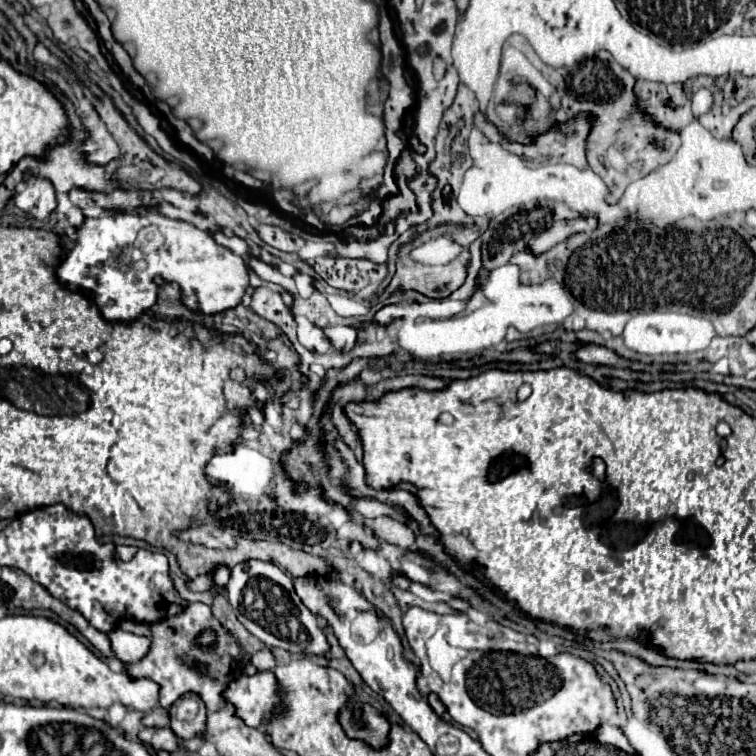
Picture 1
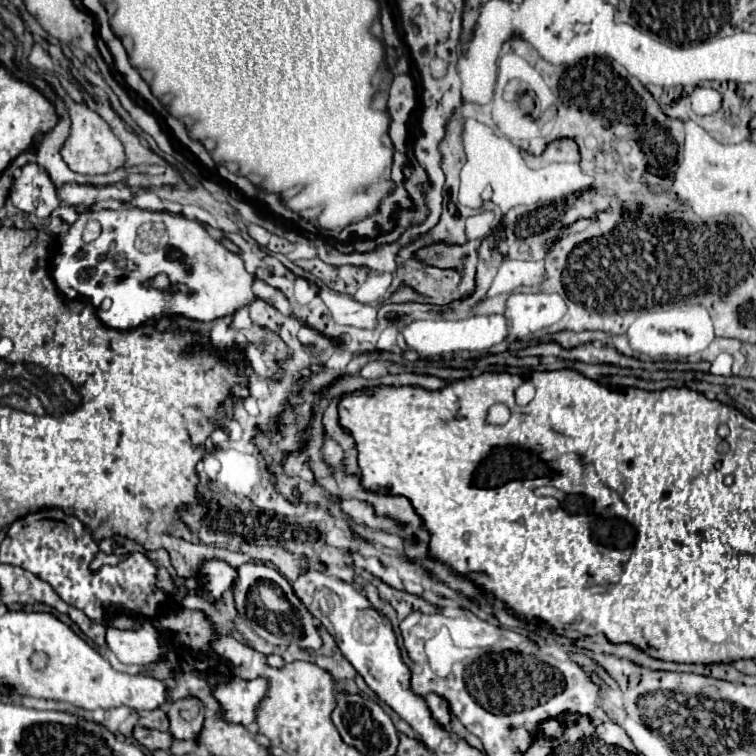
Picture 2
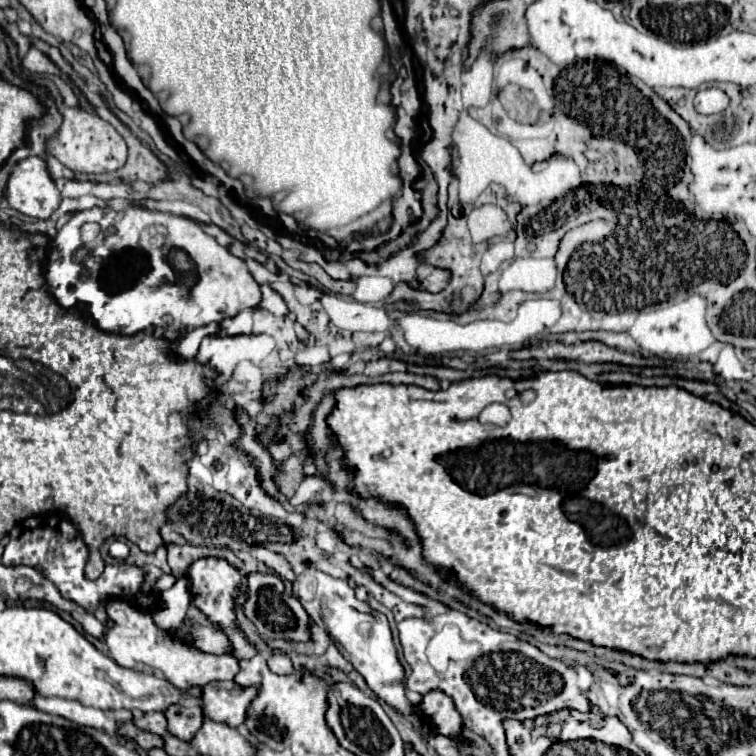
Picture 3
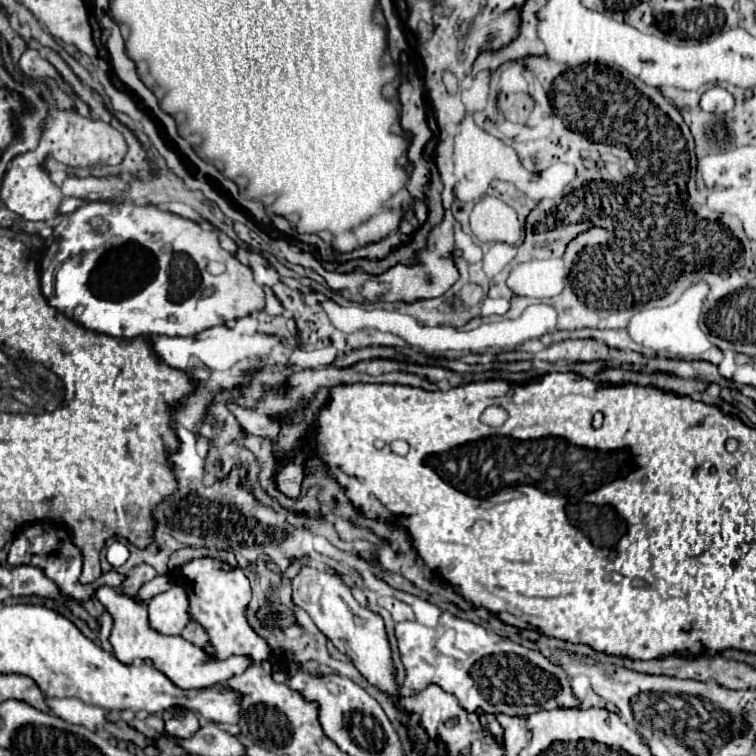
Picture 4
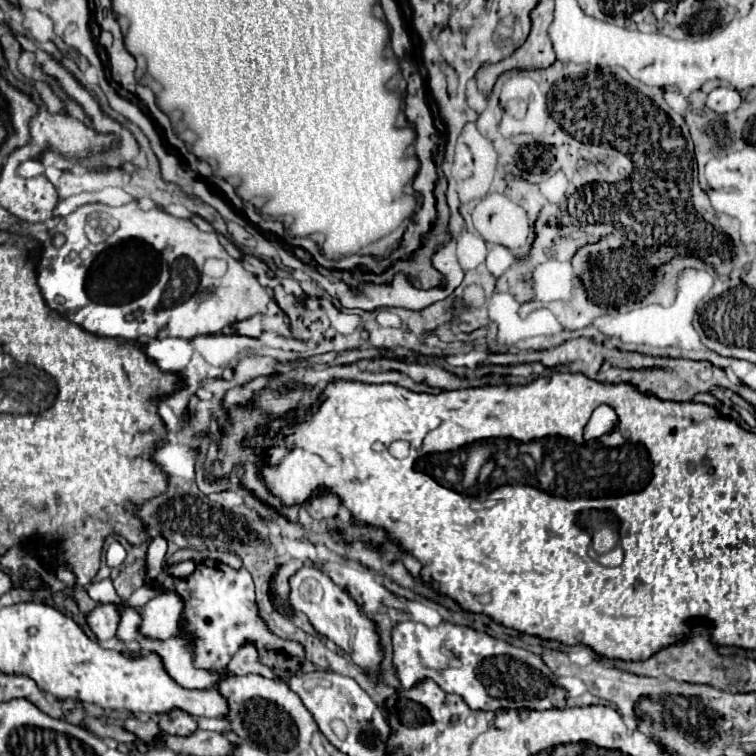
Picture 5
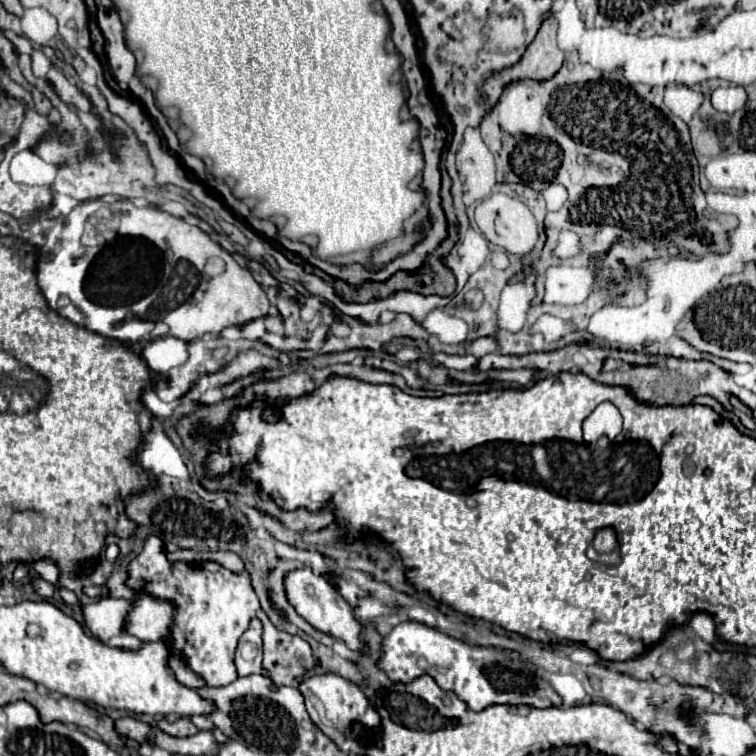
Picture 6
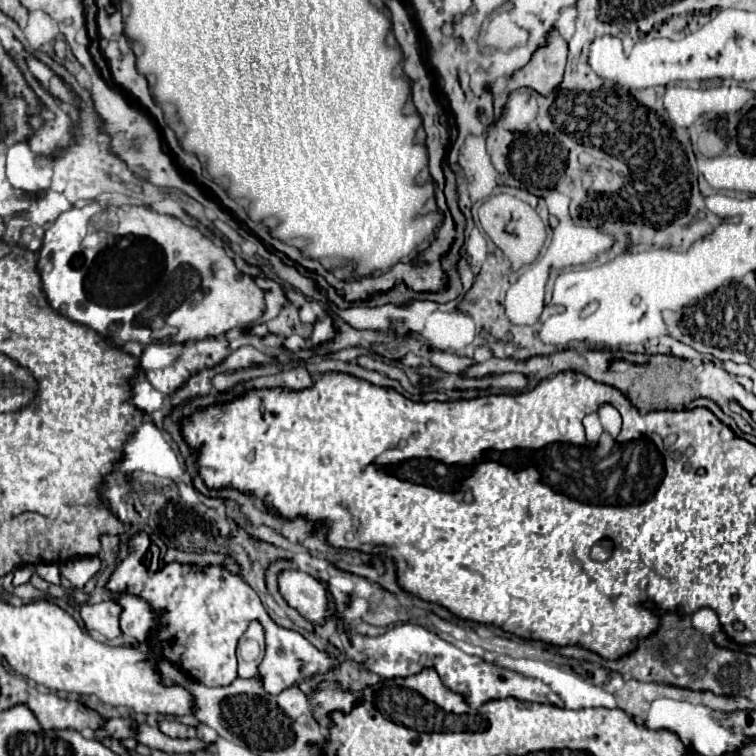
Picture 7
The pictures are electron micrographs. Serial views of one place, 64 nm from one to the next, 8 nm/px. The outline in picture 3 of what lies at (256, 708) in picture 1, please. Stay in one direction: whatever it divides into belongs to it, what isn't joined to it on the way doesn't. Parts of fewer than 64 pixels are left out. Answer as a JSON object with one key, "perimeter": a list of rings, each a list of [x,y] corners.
{"perimeter":[[[234,682],[206,684],[200,696],[204,718],[236,728],[244,722],[244,712],[254,696],[256,688],[240,688]]]}

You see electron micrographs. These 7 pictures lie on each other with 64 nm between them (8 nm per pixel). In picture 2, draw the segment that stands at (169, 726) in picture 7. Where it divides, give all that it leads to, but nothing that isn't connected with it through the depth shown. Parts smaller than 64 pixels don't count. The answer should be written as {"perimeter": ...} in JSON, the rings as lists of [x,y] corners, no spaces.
{"perimeter":[[[194,698],[170,702],[168,718],[170,718],[170,734],[174,738],[196,740],[204,722],[204,706],[200,704],[200,700]]]}

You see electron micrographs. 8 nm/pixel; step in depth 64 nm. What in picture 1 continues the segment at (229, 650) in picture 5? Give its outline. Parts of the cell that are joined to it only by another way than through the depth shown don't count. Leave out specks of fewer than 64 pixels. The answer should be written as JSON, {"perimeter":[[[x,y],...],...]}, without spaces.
{"perimeter":[[[216,566],[214,572],[212,572],[212,580],[214,580],[214,586],[216,588],[224,588],[230,580],[230,568],[228,566]]]}

